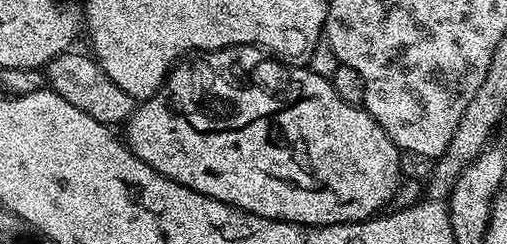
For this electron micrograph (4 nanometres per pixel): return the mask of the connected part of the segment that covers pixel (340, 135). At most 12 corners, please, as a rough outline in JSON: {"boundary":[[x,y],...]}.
{"boundary":[[275,65],[271,118],[125,141],[161,176],[299,226],[365,222],[399,147],[328,79]]}

